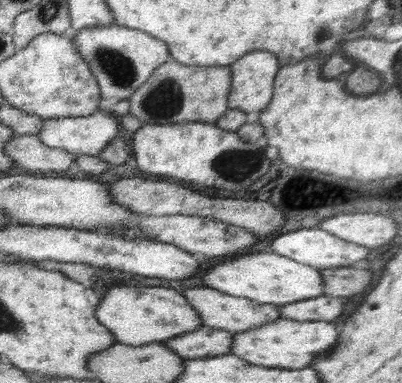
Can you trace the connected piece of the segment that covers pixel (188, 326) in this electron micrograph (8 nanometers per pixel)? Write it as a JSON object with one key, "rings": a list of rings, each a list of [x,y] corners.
{"rings":[[[109,285],[103,302],[96,310],[96,317],[115,335],[117,342],[128,346],[162,343],[203,325],[199,314],[183,294],[156,286]]]}

